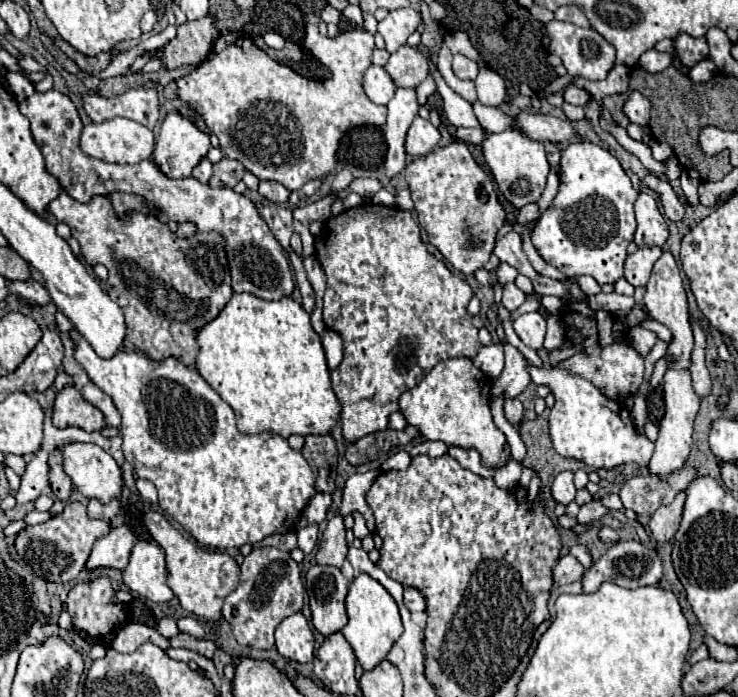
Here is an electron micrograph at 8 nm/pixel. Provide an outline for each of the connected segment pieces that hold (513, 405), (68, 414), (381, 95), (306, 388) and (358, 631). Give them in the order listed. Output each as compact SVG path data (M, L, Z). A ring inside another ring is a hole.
M516 398L506 400L506 402L504 402L504 414L506 414L506 418L508 418L512 424L520 424L520 422L522 422L522 416L524 416L524 404L518 402Z
M76 386L64 388L58 392L56 402L54 402L54 414L52 414L52 424L56 428L68 428L68 426L78 426L86 432L98 432L106 426L104 414L90 406L80 390Z
M372 64L364 74L364 90L374 104L388 104L396 92L396 84L384 66Z
M234 294L216 320L208 322L198 332L200 354L196 360L198 374L226 400L236 412L238 430L244 434L260 434L270 430L288 438L290 434L330 434L340 418L342 404L336 398L330 382L320 336L310 324L310 314L292 298L268 302L252 294Z
M360 574L358 578L354 578L354 582L348 590L346 610L348 610L348 624L342 628L342 634L348 640L348 644L352 646L358 664L364 670L372 670L386 658L392 644L400 638L400 634L404 630L398 606L380 582L376 582L368 574Z

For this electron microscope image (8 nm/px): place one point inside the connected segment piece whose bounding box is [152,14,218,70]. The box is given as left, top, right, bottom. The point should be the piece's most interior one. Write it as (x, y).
(192, 42)

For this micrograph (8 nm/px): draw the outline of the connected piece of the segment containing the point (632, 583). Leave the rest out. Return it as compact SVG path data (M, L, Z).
M618 542L604 556L600 556L600 560L590 570L586 570L582 582L584 582L584 592L592 594L600 588L602 582L614 582L624 588L638 588L638 586L658 584L660 578L662 578L662 560L656 548L646 546L642 542Z

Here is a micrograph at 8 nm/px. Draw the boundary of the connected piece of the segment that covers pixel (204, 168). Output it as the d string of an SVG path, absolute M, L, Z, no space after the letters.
M202 158L200 162L198 162L198 166L192 170L192 176L196 178L196 180L200 180L200 182L208 182L210 180L210 176L212 176L212 162L208 160L208 158Z

